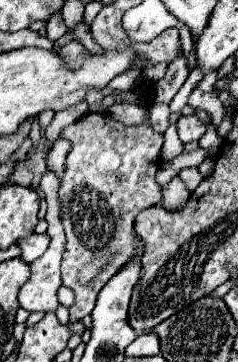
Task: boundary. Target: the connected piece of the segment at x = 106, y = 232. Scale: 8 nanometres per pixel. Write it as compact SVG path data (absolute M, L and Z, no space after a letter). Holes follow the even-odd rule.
M87 114L63 128L61 136L71 140L71 152L67 154L65 176L59 188L61 222L67 234L61 274L63 286L71 288L77 296L69 308L69 320L77 322L77 318L91 314L103 284L139 252L131 230L135 216L143 208L159 204L161 188L155 174L159 170L163 134L155 132L149 122L125 126L109 114ZM101 256L107 256L107 268L91 284L79 284L79 268L87 260L99 260Z

